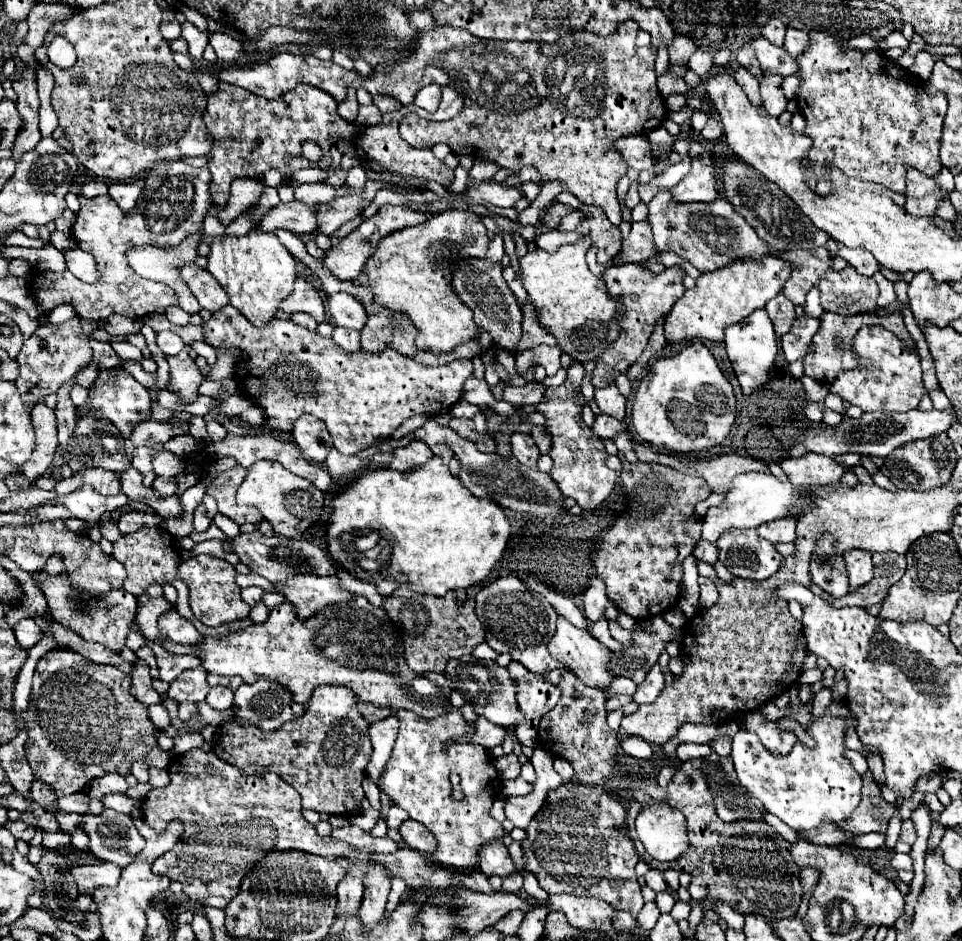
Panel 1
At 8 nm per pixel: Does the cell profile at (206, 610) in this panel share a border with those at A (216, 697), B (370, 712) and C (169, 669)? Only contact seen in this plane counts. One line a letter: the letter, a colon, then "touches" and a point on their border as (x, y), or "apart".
A: apart
B: apart
C: apart

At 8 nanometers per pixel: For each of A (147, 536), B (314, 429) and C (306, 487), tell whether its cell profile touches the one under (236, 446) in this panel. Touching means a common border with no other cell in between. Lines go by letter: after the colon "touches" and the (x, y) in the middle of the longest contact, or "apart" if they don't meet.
A: apart
B: touches (305, 457)
C: touches (289, 472)

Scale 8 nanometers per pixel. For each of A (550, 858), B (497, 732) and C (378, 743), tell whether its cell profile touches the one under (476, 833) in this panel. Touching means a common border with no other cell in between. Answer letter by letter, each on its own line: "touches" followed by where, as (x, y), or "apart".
A: apart
B: touches (478, 744)
C: touches (392, 748)

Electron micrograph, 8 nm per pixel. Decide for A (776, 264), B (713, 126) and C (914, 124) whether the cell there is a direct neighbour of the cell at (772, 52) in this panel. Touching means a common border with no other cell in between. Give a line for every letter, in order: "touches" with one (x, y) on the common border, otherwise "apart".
A: apart
B: apart
C: touches (796, 65)

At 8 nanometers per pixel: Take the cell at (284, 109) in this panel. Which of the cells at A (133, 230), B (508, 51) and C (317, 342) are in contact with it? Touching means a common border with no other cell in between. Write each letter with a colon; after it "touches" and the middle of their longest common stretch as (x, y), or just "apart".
A: touches (209, 186)
B: touches (282, 94)
C: apart

